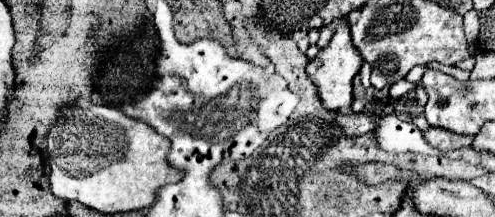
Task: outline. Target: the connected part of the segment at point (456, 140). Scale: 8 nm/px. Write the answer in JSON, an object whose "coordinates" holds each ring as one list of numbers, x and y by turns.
{"coordinates":[[429,127,425,133,425,139,429,145,441,149,441,151,453,151,453,149,461,149,461,147,469,147,473,143,473,137,465,137,465,135,457,135,451,131,443,131,437,127]]}

